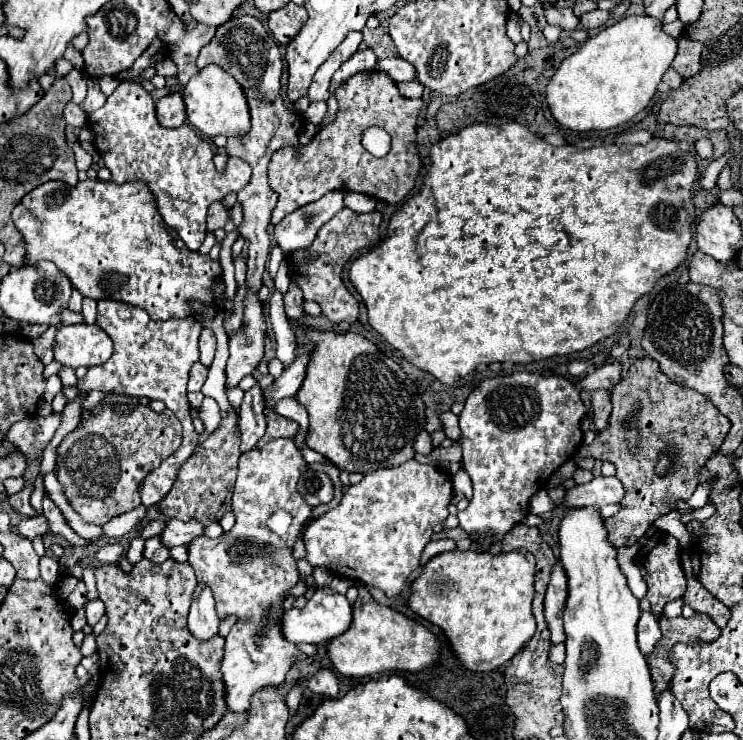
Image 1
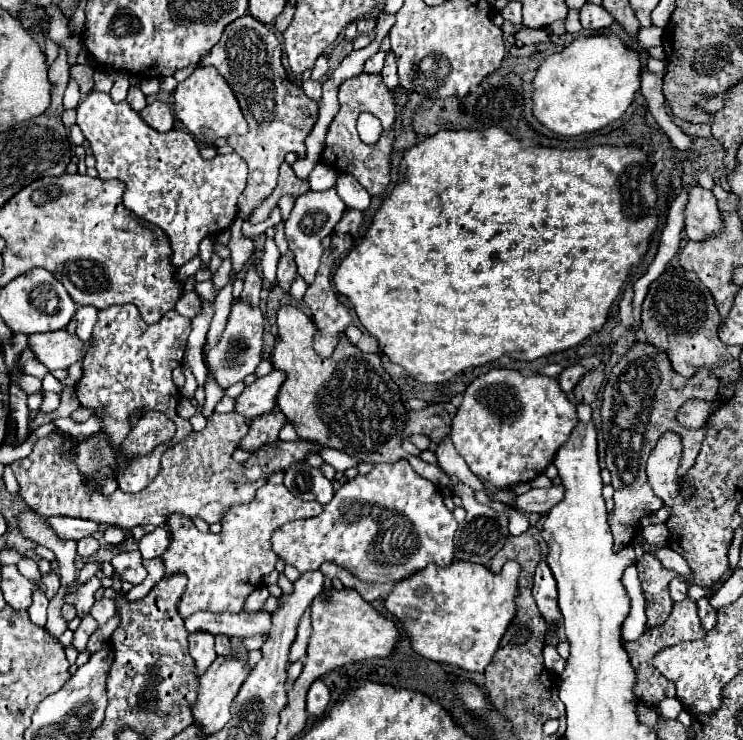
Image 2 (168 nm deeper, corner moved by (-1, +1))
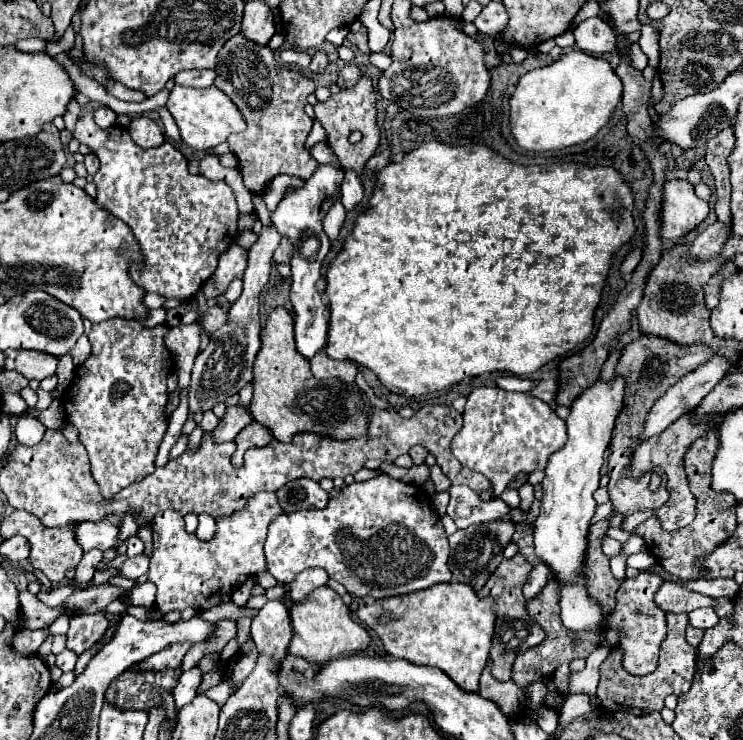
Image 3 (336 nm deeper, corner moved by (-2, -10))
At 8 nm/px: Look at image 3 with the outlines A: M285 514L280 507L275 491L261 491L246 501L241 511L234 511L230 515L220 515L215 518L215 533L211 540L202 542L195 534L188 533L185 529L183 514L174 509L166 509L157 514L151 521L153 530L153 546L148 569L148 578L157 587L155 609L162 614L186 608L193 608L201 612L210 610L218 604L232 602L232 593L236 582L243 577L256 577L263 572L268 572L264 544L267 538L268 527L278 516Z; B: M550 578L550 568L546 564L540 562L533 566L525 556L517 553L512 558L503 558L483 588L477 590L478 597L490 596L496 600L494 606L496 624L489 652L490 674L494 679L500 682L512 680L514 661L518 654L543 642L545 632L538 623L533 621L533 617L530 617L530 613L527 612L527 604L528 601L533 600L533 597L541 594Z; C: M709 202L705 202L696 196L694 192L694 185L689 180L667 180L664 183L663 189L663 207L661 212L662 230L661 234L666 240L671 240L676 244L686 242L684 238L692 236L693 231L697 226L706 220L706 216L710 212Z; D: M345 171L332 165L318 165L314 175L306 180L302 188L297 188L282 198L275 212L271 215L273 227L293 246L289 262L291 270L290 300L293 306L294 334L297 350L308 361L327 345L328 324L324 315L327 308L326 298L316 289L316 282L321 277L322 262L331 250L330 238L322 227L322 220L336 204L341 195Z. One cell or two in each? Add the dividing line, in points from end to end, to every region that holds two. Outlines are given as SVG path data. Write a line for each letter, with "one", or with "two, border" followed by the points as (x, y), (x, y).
A: one
B: two, border (533, 566), (522, 586), (522, 595), (527, 601)
C: one
D: one

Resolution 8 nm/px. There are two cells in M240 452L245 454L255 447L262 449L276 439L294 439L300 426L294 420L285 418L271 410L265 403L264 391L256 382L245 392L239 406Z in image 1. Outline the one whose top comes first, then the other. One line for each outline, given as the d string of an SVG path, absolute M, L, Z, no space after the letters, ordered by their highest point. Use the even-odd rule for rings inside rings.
M256 382L245 392L243 402L239 406L240 452L245 454L256 447L256 443L264 436L267 428L264 391Z
M271 410L266 413L267 428L264 436L256 443L259 449L267 446L268 442L276 439L294 439L299 434L300 426L294 420L285 418Z

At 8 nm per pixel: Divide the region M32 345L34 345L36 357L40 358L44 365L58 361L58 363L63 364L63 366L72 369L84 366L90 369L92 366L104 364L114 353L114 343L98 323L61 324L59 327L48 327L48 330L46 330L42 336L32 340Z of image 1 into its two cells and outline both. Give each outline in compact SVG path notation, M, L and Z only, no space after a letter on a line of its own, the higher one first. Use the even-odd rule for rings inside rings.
M98 323L61 324L56 333L55 361L70 368L104 364L114 353L114 343Z
M57 326L48 327L48 330L46 330L42 336L32 340L36 357L40 358L44 365L55 361L56 333L58 333Z

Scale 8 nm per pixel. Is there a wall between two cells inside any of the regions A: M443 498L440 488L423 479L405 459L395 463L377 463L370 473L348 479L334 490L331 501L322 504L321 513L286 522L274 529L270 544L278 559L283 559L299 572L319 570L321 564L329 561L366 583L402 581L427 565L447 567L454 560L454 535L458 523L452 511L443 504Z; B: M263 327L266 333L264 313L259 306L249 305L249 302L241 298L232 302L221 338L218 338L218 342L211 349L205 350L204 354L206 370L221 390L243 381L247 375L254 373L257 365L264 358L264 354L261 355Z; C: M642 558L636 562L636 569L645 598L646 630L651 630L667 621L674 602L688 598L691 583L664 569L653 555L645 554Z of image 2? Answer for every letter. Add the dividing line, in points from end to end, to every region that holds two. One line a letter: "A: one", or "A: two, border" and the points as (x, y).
A: one
B: one
C: two, border (675, 575), (668, 583), (668, 593), (674, 601)

